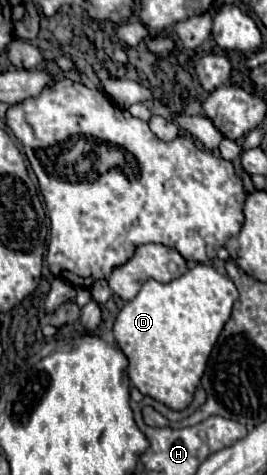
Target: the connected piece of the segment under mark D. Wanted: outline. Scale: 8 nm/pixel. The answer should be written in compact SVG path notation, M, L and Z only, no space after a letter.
M197 263L169 283L147 279L137 297L123 305L113 325L117 347L129 361L129 379L133 385L143 395L175 411L185 409L193 399L209 353L231 315L237 295L237 287L229 277L203 263Z

